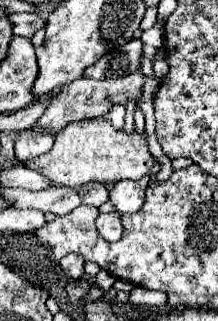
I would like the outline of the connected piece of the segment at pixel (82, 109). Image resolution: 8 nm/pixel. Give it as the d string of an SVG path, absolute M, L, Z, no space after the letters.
M136 72L136 74L130 74L130 76L122 76L122 78L116 78L116 80L88 80L88 78L74 80L74 82L66 84L62 88L62 92L50 102L48 110L40 116L36 126L32 126L32 132L34 134L46 134L46 132L48 134L58 134L60 130L66 128L66 124L70 124L74 120L106 116L114 102L126 104L128 98L136 100L140 96L142 82L144 82L142 80L142 72Z

